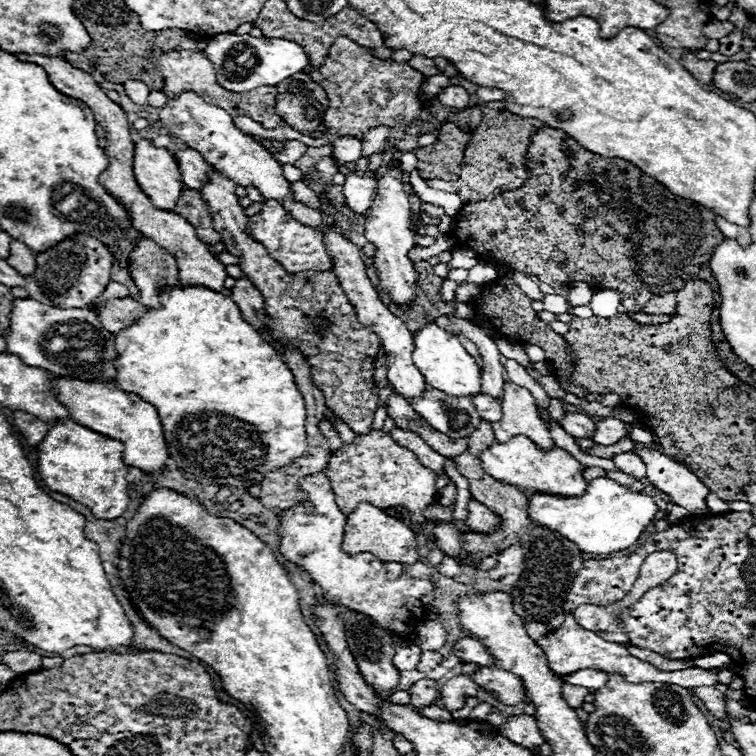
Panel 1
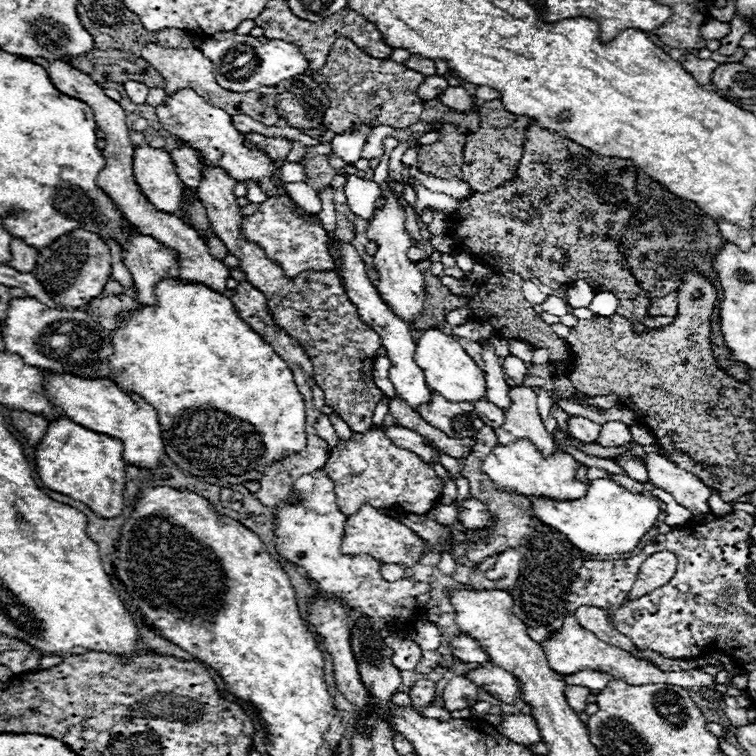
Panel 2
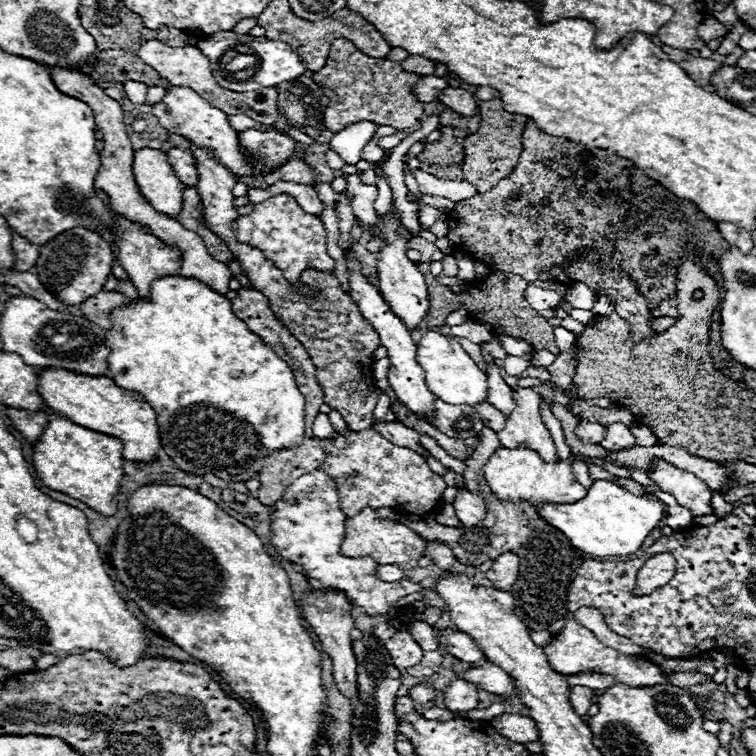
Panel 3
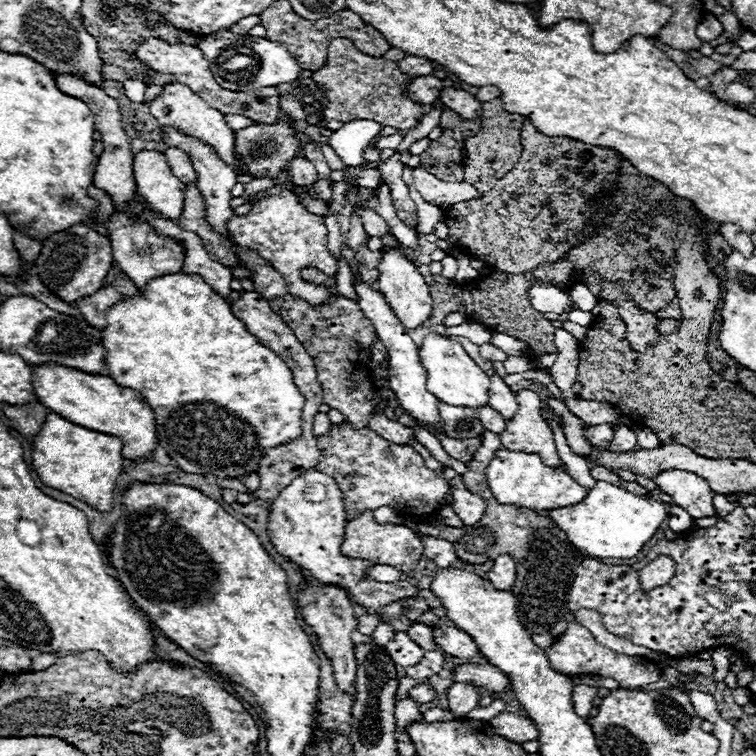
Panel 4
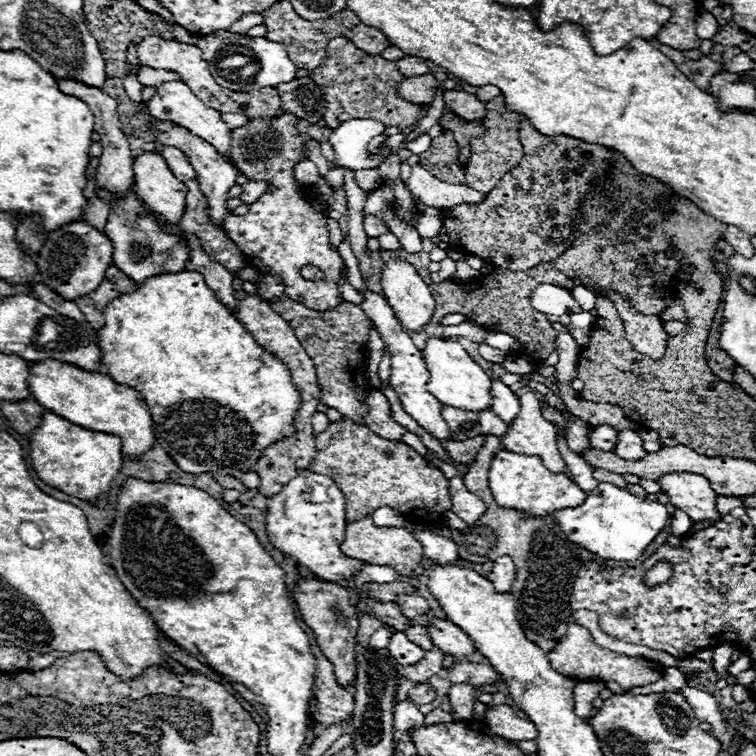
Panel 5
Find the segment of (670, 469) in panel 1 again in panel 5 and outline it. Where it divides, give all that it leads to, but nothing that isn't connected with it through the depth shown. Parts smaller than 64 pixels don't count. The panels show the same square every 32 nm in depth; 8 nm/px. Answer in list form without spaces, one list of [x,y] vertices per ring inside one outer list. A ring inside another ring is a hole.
[[[690,472],[664,474],[658,480],[660,488],[666,490],[670,502],[684,510],[692,522],[698,520],[720,520],[716,510],[716,492],[704,476]]]

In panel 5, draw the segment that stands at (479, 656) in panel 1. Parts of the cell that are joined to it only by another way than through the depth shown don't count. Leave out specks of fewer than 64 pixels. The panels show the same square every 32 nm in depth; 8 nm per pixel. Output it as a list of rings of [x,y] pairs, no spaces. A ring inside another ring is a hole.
[[[434,618],[428,628],[430,628],[430,638],[442,652],[458,658],[468,658],[470,654],[476,652],[470,636],[456,624],[444,618]]]

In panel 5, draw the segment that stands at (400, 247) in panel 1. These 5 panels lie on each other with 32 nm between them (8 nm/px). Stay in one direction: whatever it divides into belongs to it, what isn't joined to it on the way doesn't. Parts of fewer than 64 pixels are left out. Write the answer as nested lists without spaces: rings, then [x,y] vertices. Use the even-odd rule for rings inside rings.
[[[390,256],[384,264],[382,264],[382,278],[380,278],[380,286],[382,292],[386,296],[386,302],[394,308],[394,314],[398,316],[400,324],[408,330],[418,332],[430,318],[434,312],[434,298],[430,294],[428,284],[424,284],[422,276],[416,272],[416,268],[408,262],[404,262],[402,258]]]

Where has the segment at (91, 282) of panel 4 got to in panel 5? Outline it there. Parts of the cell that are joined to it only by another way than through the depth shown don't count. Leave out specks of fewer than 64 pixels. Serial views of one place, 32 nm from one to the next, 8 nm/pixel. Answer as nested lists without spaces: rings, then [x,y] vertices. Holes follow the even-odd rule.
[[[74,222],[46,236],[44,246],[36,258],[36,266],[42,276],[42,284],[50,286],[66,300],[76,300],[94,292],[102,284],[106,270],[112,264],[112,252],[112,242],[104,234],[86,222]]]

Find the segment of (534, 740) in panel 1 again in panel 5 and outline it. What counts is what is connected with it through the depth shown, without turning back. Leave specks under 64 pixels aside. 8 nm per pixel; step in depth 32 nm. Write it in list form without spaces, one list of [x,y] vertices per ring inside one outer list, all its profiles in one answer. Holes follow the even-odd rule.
[[[500,706],[496,708],[490,716],[488,716],[488,726],[492,728],[494,734],[504,736],[512,742],[520,742],[520,740],[534,740],[538,736],[536,726],[528,720],[528,718],[518,718],[516,712],[512,712],[508,706]]]

